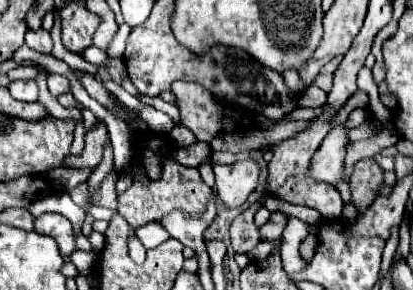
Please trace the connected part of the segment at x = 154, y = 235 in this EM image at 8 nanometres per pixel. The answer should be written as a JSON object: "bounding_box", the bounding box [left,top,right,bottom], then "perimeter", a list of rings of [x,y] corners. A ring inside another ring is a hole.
{"bounding_box":[136,222,170,248],"perimeter":[[[150,222],[150,224],[146,224],[146,226],[140,226],[140,228],[136,230],[136,236],[138,236],[138,240],[140,240],[146,248],[154,248],[154,246],[158,246],[160,242],[164,242],[166,238],[170,238],[170,236],[164,236],[164,232],[160,230],[160,224],[158,224],[158,222]]]}

